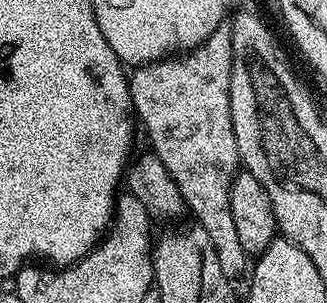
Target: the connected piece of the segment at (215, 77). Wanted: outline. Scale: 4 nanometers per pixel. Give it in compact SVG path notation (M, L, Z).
M222 26L198 48L134 67L127 79L136 119L149 135L148 147L161 159L163 166L167 166L179 186L186 209L190 213L197 212L196 223L207 230L207 238L211 238L217 249L223 274L236 281L237 276L246 275L247 257L229 209L231 182L242 167L229 109L232 61L231 34L228 27Z

